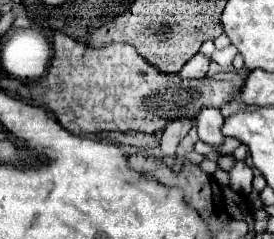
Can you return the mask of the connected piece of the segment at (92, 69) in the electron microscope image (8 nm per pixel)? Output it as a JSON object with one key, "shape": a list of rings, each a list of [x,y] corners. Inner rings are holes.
{"shape":[[[54,31],[54,57],[48,73],[32,83],[20,83],[20,93],[50,109],[60,125],[76,135],[98,131],[160,133],[174,119],[192,119],[204,107],[216,107],[236,99],[246,79],[236,73],[216,73],[214,77],[184,79],[180,73],[162,73],[150,65],[128,43],[90,47],[68,35]]]}

